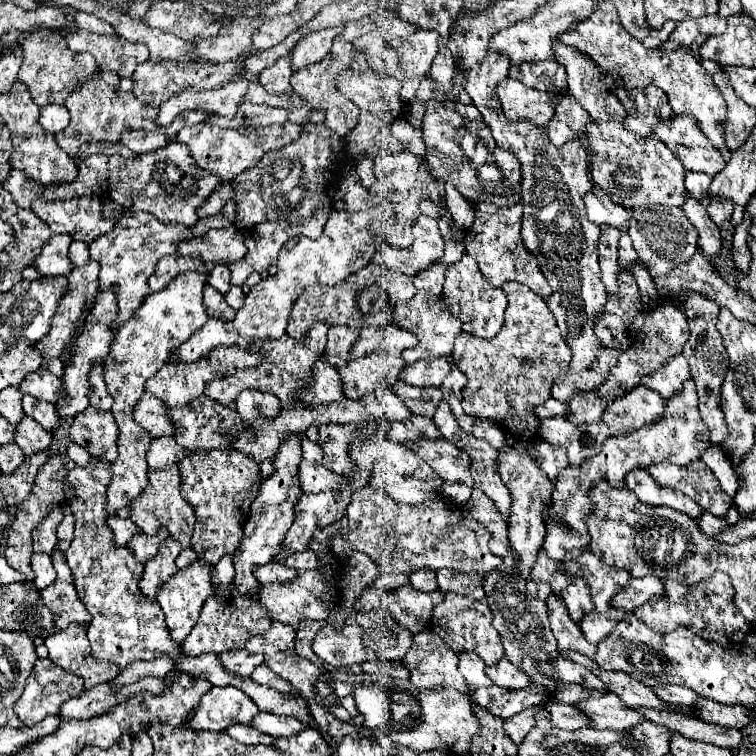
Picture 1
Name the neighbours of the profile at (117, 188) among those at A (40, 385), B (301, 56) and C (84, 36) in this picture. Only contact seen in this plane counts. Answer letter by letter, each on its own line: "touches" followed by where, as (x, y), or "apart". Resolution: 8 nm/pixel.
A: apart
B: apart
C: apart

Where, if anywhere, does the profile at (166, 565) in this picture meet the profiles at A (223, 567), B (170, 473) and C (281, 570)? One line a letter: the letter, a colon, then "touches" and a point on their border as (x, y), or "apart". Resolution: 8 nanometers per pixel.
A: apart
B: touches (176, 540)
C: apart

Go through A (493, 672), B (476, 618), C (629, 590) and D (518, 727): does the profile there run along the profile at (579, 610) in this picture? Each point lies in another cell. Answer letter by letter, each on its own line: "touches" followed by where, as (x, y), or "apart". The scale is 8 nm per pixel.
A: apart
B: apart
C: apart
D: apart

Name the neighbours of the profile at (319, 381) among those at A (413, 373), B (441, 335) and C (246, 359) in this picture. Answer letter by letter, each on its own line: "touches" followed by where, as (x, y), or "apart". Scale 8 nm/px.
A: apart
B: apart
C: apart

